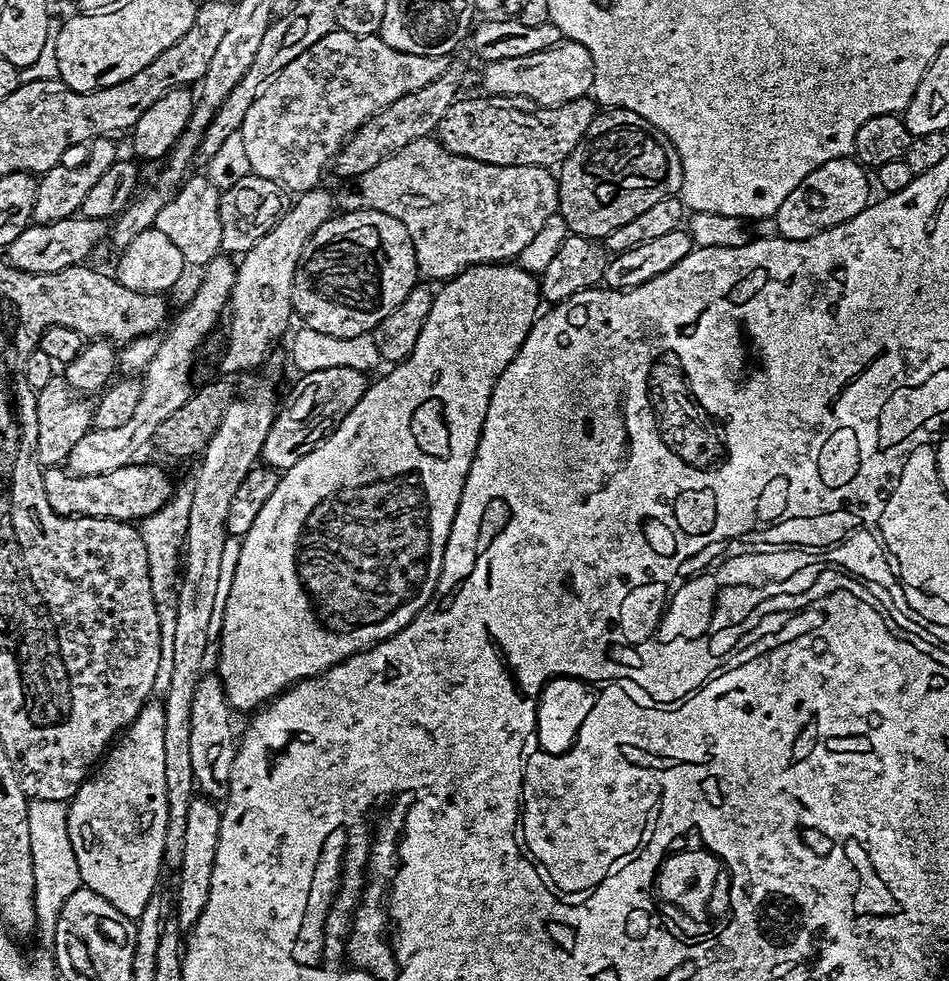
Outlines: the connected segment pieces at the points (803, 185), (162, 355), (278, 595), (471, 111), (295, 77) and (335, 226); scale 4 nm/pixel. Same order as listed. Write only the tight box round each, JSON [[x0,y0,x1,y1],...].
[[774,156,870,240],[66,255,238,476],[218,262,542,710],[438,95,598,169],[239,30,445,193],[292,208,417,338]]

